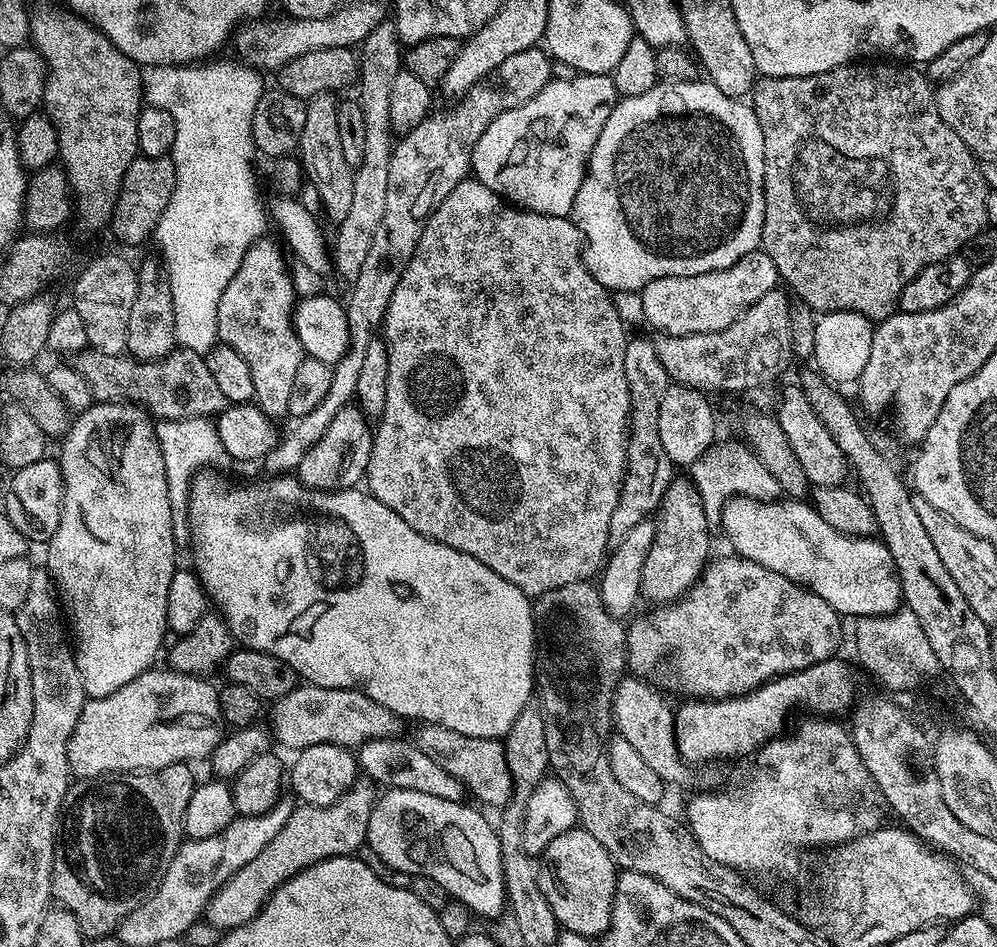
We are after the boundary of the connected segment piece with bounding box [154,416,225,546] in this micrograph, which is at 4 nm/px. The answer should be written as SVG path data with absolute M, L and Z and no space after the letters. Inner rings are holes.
M207 416L182 418L181 420L156 420L154 424L158 446L162 450L162 462L166 466L166 486L172 507L172 533L177 545L184 546L190 540L190 525L186 519L188 490L192 481L207 464L216 464L225 459L215 423Z

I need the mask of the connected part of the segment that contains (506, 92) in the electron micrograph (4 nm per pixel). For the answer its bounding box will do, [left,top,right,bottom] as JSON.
[262,47,553,474]

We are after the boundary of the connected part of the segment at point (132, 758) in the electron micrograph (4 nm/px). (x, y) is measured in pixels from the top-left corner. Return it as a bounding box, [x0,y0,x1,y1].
[68,670,222,778]

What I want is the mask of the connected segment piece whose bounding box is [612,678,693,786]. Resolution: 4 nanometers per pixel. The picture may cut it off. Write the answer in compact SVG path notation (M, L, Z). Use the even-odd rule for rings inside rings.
M625 678L612 693L612 718L615 731L658 773L665 785L684 784L691 778L693 769L680 756L676 745L676 718L673 705L668 705L644 678Z

